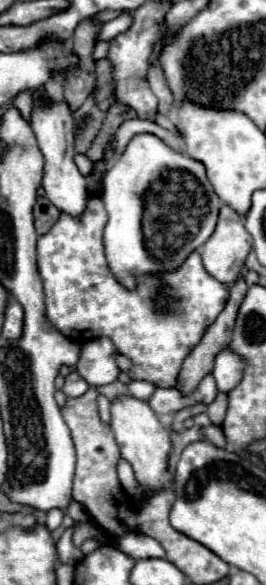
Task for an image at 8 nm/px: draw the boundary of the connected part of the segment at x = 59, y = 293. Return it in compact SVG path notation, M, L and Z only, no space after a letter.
M89 197L89 207L79 217L61 213L57 223L45 233L45 241L37 243L37 265L43 279L47 319L59 333L63 333L75 343L87 343L97 337L109 337L115 349L131 361L131 369L127 371L131 379L149 381L157 387L175 387L183 359L201 341L205 329L223 311L229 291L223 283L215 281L203 269L197 251L193 251L177 269L141 275L137 279L137 287L133 291L127 289L113 277L107 265L103 249L105 223L107 213L101 197Z

